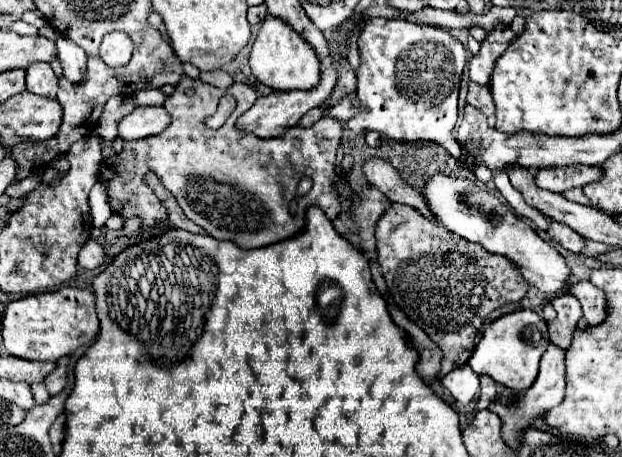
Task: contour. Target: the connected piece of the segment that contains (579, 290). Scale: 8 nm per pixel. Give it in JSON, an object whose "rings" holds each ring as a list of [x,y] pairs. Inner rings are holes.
{"rings":[[[577,281],[571,283],[569,293],[573,293],[581,307],[583,307],[583,317],[587,319],[589,325],[599,325],[605,319],[605,295],[593,287],[589,281]]]}

